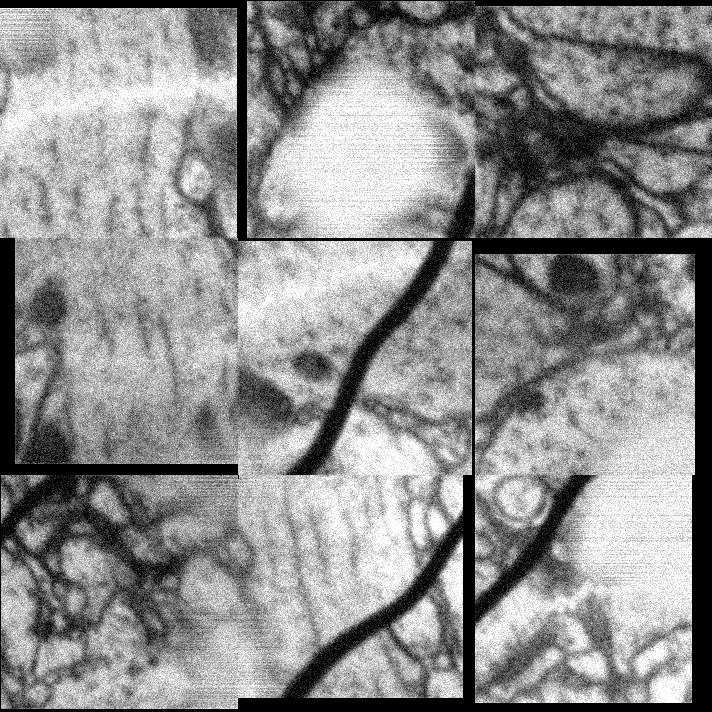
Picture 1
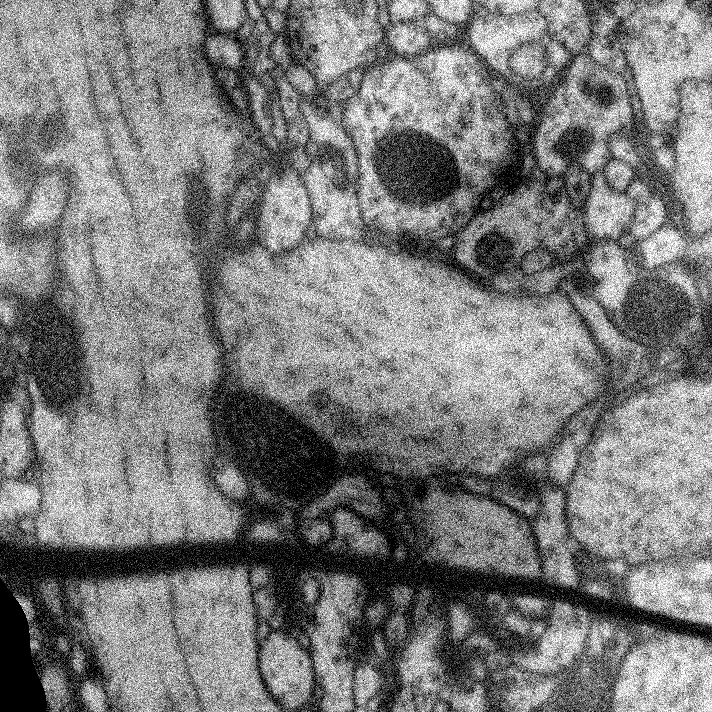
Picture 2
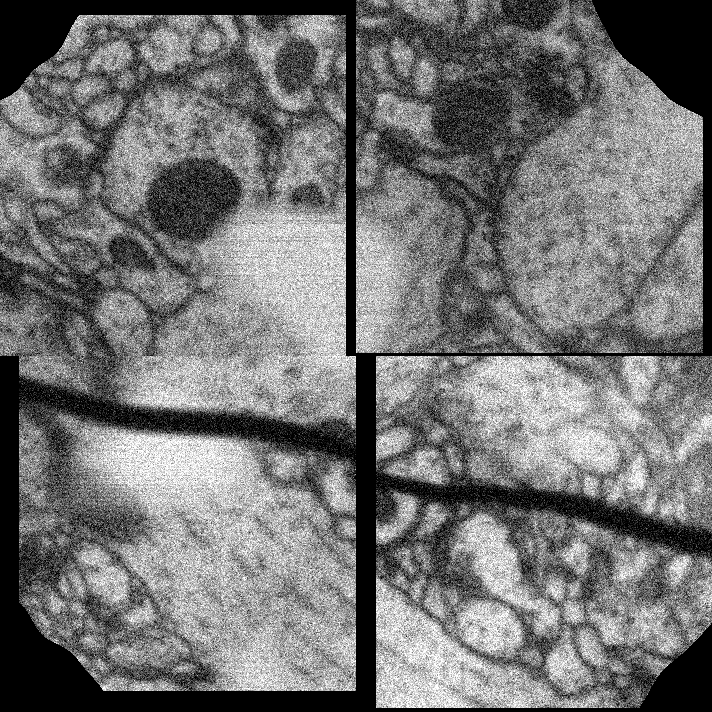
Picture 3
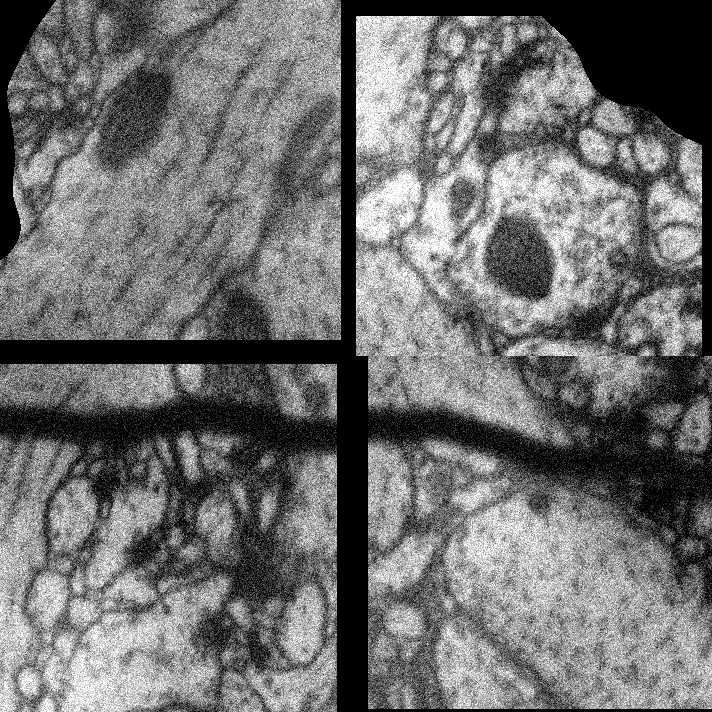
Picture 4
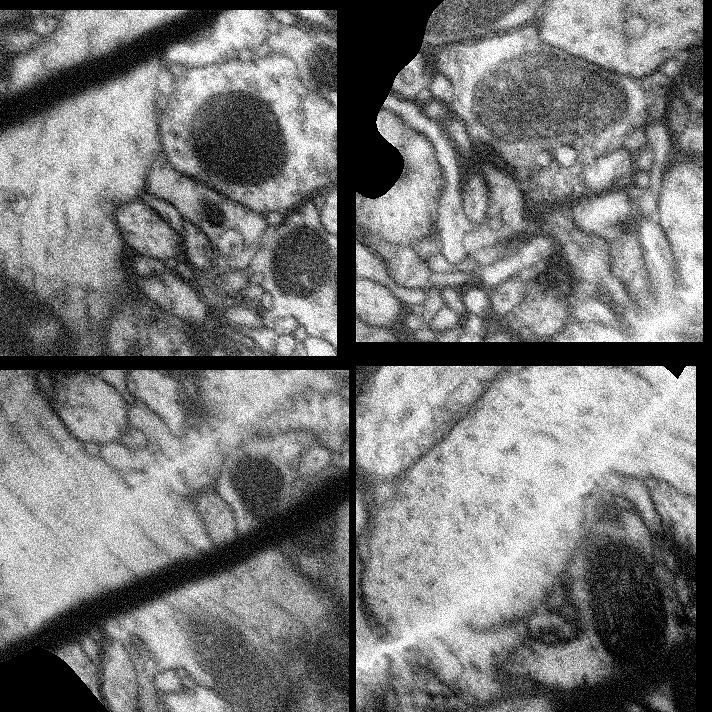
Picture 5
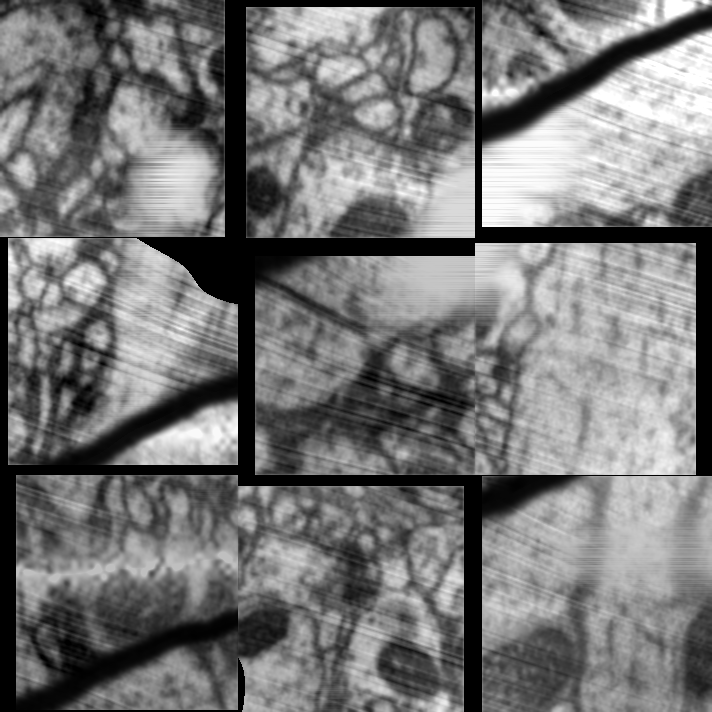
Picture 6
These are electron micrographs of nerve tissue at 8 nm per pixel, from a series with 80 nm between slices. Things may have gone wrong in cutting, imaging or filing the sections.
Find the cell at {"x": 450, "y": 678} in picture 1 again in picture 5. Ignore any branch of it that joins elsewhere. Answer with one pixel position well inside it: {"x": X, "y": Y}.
{"x": 373, "y": 303}

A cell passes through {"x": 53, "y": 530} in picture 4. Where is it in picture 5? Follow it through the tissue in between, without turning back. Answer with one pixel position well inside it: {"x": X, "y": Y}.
{"x": 91, "y": 408}

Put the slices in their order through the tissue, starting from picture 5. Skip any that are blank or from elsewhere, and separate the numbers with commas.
5, 6, 3, 2, 4, 1

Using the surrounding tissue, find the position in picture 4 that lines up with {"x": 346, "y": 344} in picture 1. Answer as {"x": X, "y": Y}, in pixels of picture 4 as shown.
{"x": 388, "y": 392}

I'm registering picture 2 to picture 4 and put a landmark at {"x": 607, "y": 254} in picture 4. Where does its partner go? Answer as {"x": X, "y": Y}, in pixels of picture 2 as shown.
{"x": 485, "y": 114}

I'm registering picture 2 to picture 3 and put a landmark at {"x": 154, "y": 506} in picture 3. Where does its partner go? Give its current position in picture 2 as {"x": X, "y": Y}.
{"x": 99, "y": 414}

